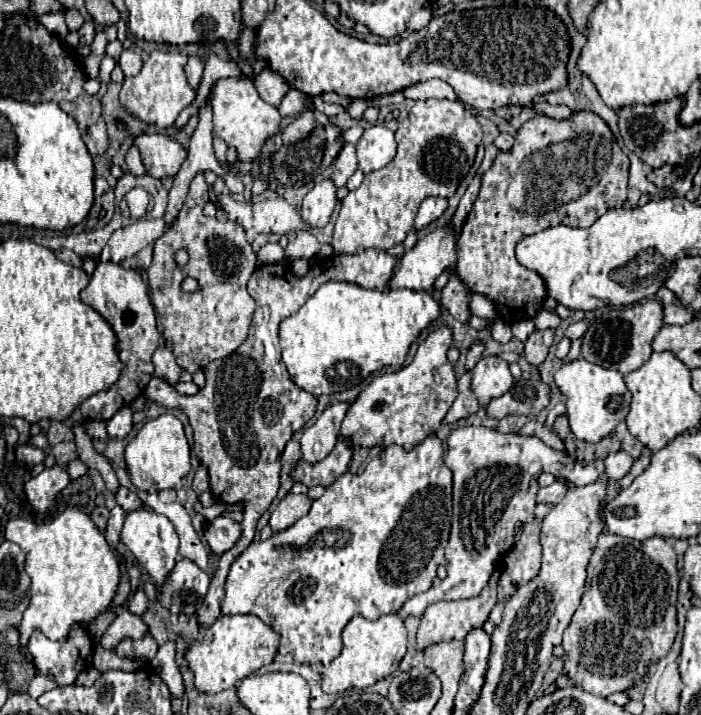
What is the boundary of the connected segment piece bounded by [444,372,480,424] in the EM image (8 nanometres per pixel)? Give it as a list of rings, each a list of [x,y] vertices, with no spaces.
[[[470,372],[462,374],[462,378],[458,380],[458,398],[454,400],[454,404],[450,406],[444,422],[446,424],[452,424],[452,422],[458,422],[462,418],[468,418],[470,414],[474,414],[476,410],[480,408],[472,388],[470,388]]]

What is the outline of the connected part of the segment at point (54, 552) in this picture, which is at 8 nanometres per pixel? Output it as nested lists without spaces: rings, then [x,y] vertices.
[[[68,508],[54,522],[36,524],[24,518],[8,520],[4,528],[6,540],[18,544],[26,554],[26,572],[30,576],[30,604],[24,610],[20,630],[20,646],[26,652],[28,638],[34,630],[64,641],[72,624],[88,624],[108,610],[120,584],[120,564],[116,552],[94,526],[90,516]]]

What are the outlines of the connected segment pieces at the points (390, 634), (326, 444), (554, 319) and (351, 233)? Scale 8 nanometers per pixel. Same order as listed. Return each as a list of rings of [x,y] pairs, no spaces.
[[[386,614],[374,622],[356,616],[352,618],[342,632],[344,648],[338,658],[332,660],[330,668],[322,674],[322,690],[328,694],[342,694],[350,688],[362,690],[376,684],[380,678],[386,678],[398,670],[400,660],[406,656],[408,640],[406,628],[398,614]]]
[[[338,402],[328,406],[322,416],[304,430],[302,456],[306,462],[320,462],[328,456],[340,436],[340,424],[348,412],[350,402]]]
[[[540,310],[534,318],[534,324],[538,330],[546,330],[546,328],[556,328],[560,324],[560,318],[556,314],[550,314],[546,310]]]
[[[436,98],[418,100],[412,106],[412,110],[408,112],[408,116],[404,120],[400,120],[400,124],[398,124],[396,158],[382,170],[364,176],[364,182],[360,184],[360,188],[348,192],[348,196],[342,200],[340,214],[338,214],[336,226],[334,226],[334,240],[332,240],[334,252],[336,254],[358,254],[358,252],[364,252],[366,248],[388,250],[394,244],[404,242],[406,234],[414,228],[414,216],[424,198],[454,196],[456,188],[460,186],[460,182],[466,178],[466,174],[472,168],[480,140],[482,140],[482,128],[478,124],[478,120],[474,118],[474,114],[470,110],[466,110],[466,106],[462,102],[436,100]]]

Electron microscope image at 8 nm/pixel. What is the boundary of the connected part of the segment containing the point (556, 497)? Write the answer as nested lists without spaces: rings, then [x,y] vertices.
[[[556,480],[554,484],[550,484],[546,488],[540,488],[538,502],[544,502],[544,504],[552,504],[554,506],[554,504],[558,504],[564,498],[564,494],[566,494],[566,486]]]

